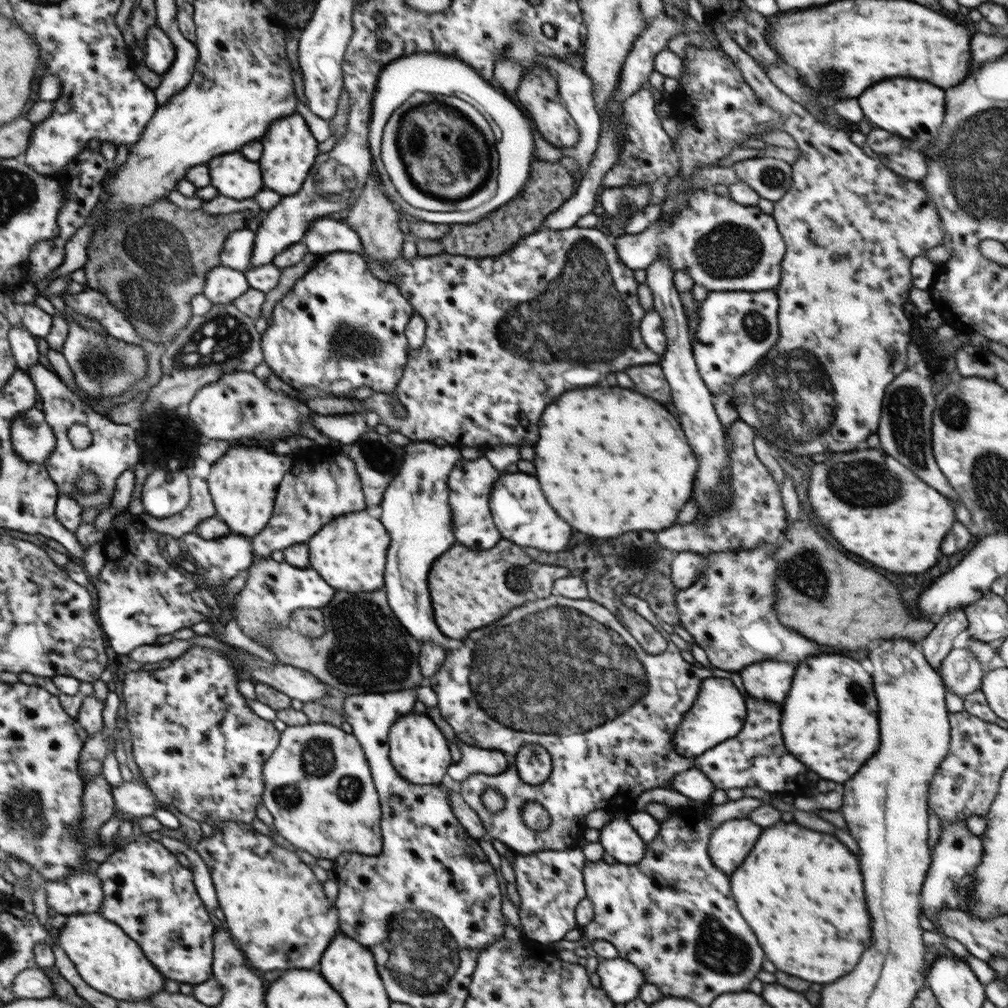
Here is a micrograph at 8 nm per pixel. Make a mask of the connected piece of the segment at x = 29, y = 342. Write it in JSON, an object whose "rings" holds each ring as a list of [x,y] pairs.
{"rings":[[[11,326],[8,334],[11,352],[18,364],[18,369],[28,372],[34,364],[43,361],[39,348],[37,347],[36,337],[24,326]]]}

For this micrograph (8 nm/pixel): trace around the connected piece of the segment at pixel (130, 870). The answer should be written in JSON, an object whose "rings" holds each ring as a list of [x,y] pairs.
{"rings":[[[144,833],[130,840],[124,847],[116,849],[104,862],[98,864],[94,873],[102,883],[102,906],[98,913],[120,925],[132,940],[137,941],[147,960],[159,969],[165,978],[194,986],[212,977],[214,924],[210,922],[208,910],[196,894],[196,888],[192,884],[192,872],[184,868],[160,841],[153,840]]]}

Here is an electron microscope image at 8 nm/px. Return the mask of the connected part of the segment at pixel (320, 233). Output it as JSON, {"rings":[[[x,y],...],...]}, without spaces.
{"rings":[[[328,216],[310,224],[302,243],[316,255],[332,252],[361,253],[360,236],[340,216]]]}

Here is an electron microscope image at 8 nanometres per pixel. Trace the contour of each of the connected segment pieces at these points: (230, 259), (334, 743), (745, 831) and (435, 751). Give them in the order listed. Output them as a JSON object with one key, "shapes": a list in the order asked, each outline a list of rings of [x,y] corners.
{"shapes":[[[[249,228],[232,232],[223,245],[220,264],[242,272],[252,269],[255,237]]],[[[306,724],[288,726],[284,732],[280,733],[280,742],[274,753],[268,758],[264,764],[264,780],[267,782],[267,788],[264,790],[263,804],[272,814],[274,819],[273,830],[283,836],[295,846],[298,851],[306,850],[312,856],[324,858],[324,860],[334,860],[340,857],[344,852],[352,852],[360,855],[378,856],[380,854],[383,840],[381,833],[381,806],[378,796],[378,791],[372,781],[370,767],[368,765],[364,750],[360,747],[358,739],[353,735],[344,732],[342,728],[333,726],[332,724]]],[[[728,820],[712,831],[708,854],[714,865],[730,876],[744,862],[760,834],[762,828],[752,820]]],[[[404,714],[388,731],[389,758],[396,772],[414,784],[438,785],[447,779],[448,767],[453,764],[448,739],[426,714]]]]}

